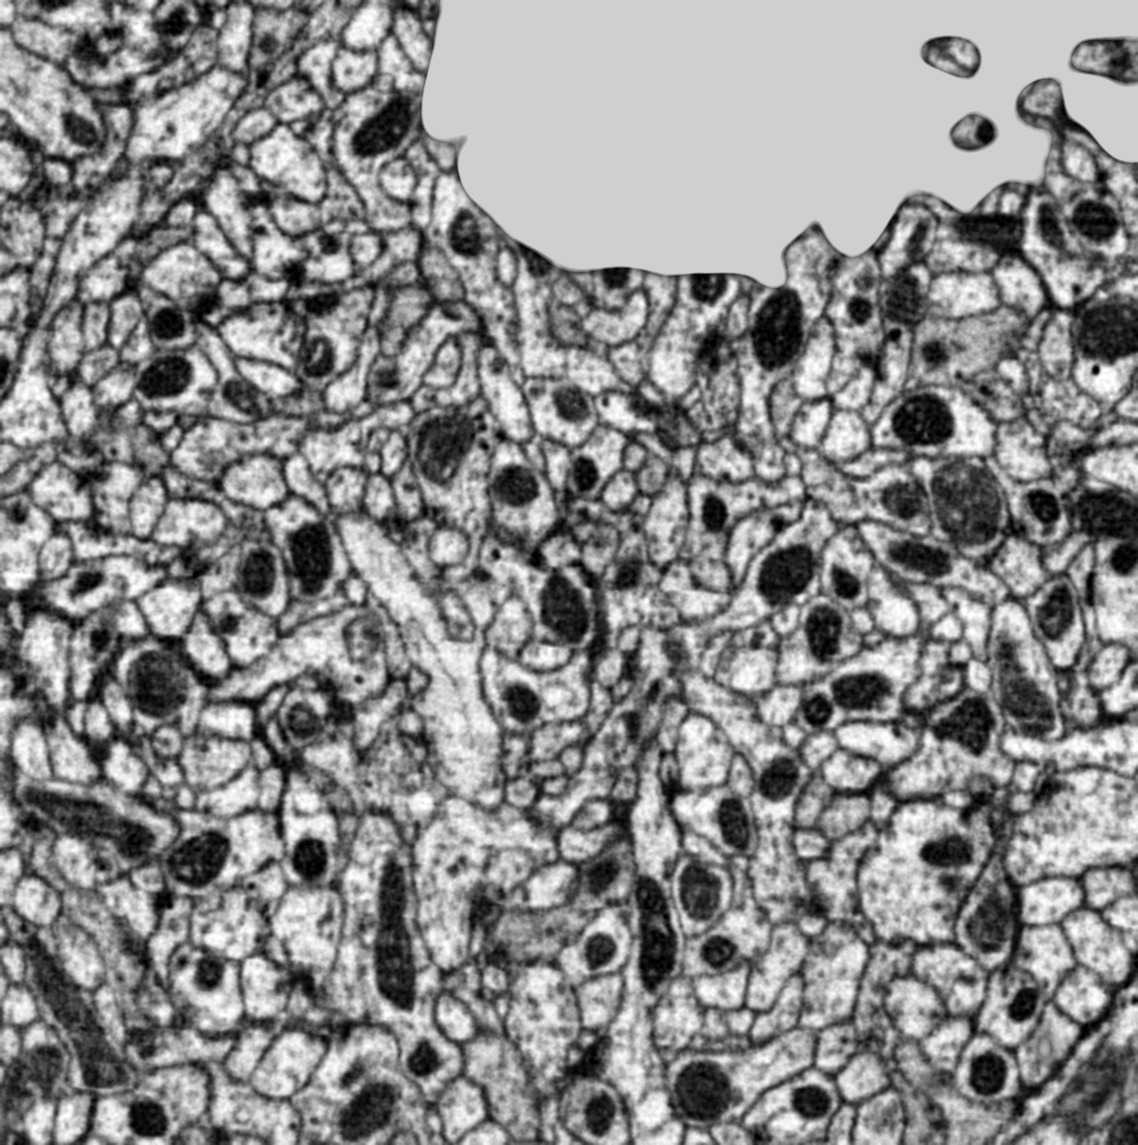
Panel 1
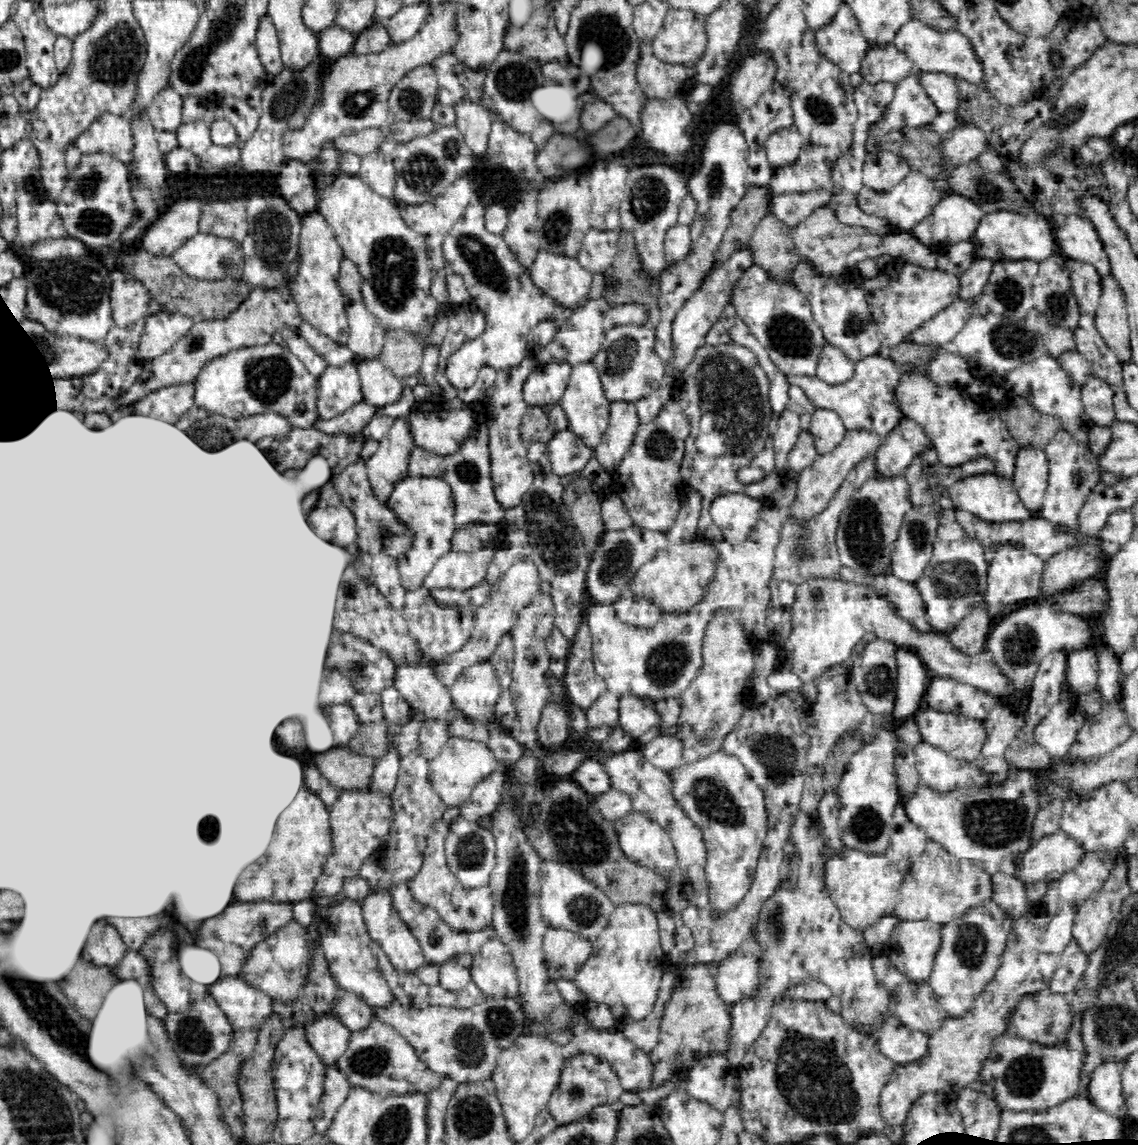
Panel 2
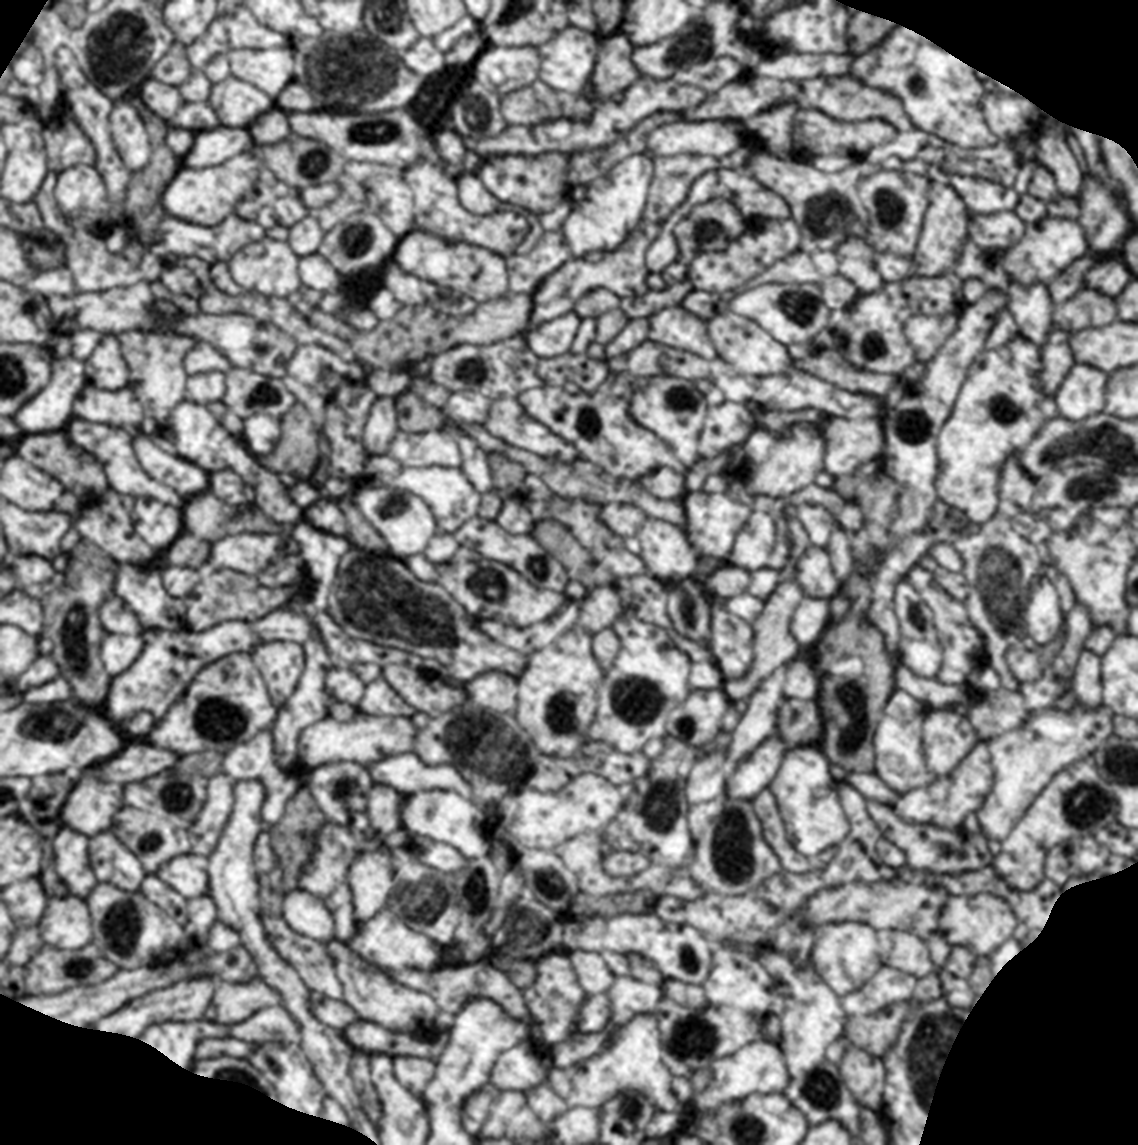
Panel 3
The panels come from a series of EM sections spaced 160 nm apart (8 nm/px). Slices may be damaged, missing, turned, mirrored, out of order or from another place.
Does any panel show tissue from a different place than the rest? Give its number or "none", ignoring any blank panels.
none

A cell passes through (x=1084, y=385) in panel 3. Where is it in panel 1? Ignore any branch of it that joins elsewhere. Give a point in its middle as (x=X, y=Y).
(x=1046, y=903)

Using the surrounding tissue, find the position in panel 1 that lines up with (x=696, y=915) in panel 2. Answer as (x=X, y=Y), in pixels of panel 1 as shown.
(x=477, y=956)

